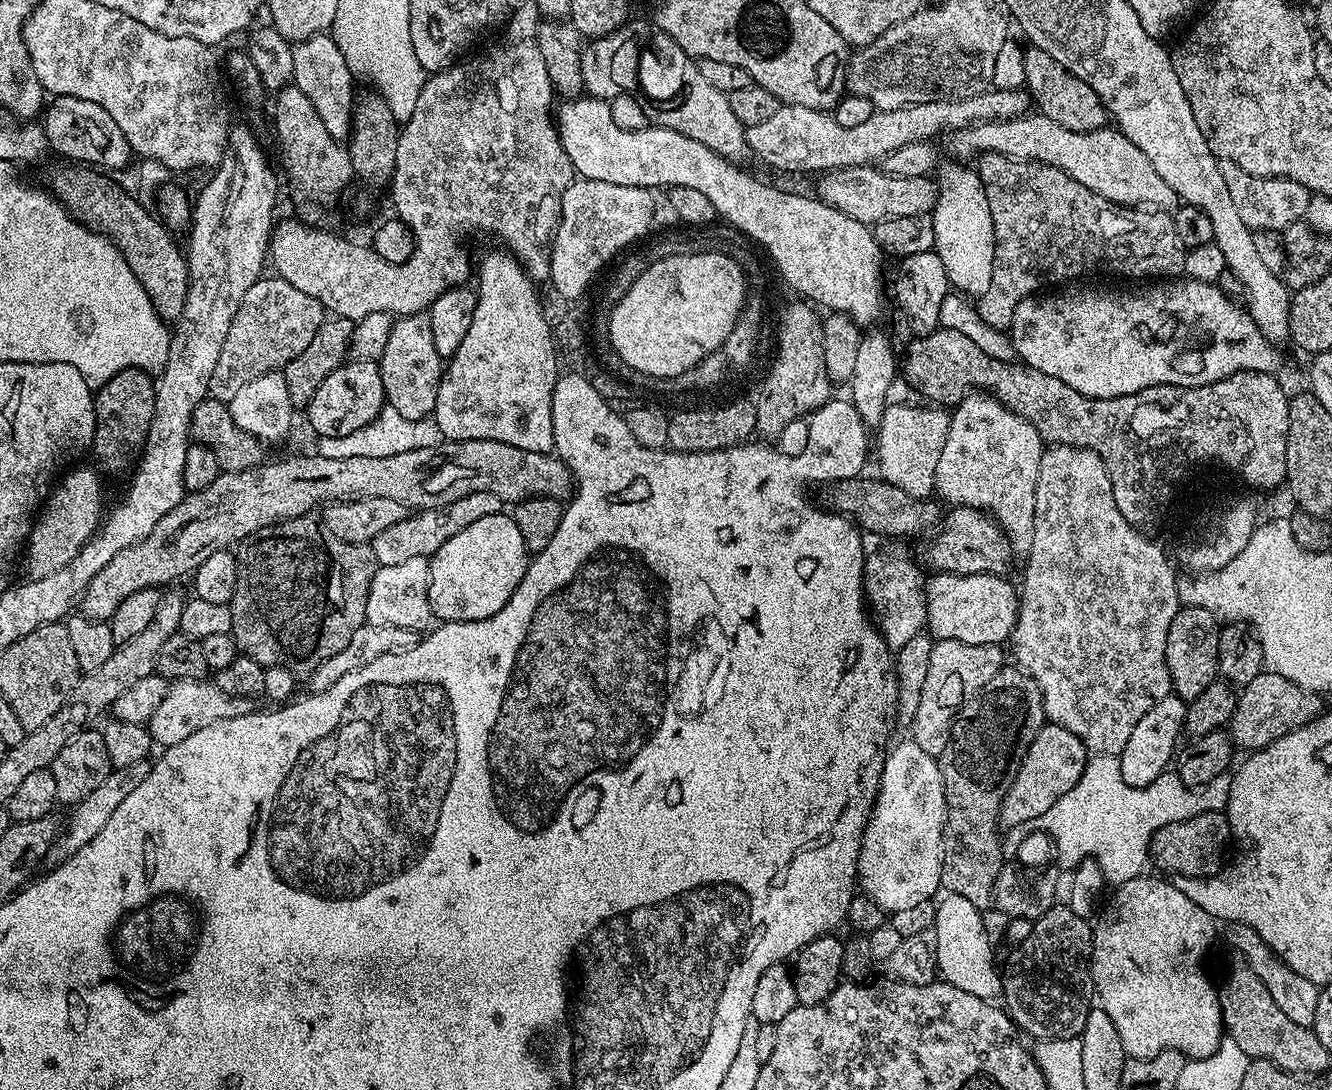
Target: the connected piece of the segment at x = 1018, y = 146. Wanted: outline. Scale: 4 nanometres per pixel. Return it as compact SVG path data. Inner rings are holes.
M1025 114L1012 120L986 120L971 128L961 128L952 138L952 152L956 155L953 157L956 158L997 152L1015 160L1035 160L1037 164L1054 166L1070 174L1074 182L1082 182L1086 190L1094 190L1115 204L1147 206L1152 210L1172 210L1178 204L1176 192L1170 190L1158 170L1150 166L1150 158L1112 126L1099 128L1097 132L1075 132L1058 126L1058 122L1050 122L1045 116Z

